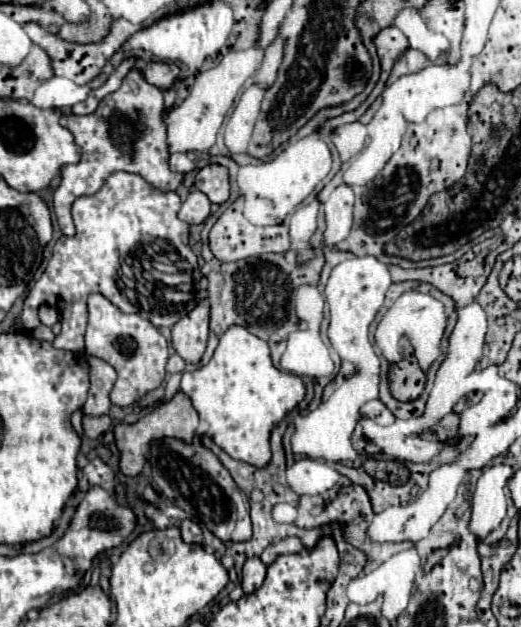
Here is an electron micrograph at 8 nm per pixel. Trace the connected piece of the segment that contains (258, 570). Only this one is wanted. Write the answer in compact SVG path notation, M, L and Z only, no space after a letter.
M249 557L243 565L243 591L245 593L253 593L257 591L263 581L265 581L265 575L267 575L267 567L263 565L263 561L259 557Z

